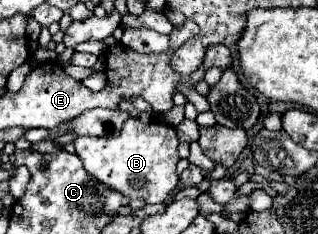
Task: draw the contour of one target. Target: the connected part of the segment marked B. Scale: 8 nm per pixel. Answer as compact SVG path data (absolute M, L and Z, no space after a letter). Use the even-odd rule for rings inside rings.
M129 118L119 136L113 138L97 138L97 136L79 136L75 140L77 156L83 160L85 170L107 184L113 190L123 192L131 200L143 198L147 202L161 204L167 194L177 186L179 176L175 166L179 162L177 154L177 132L173 126L165 122L139 122Z

